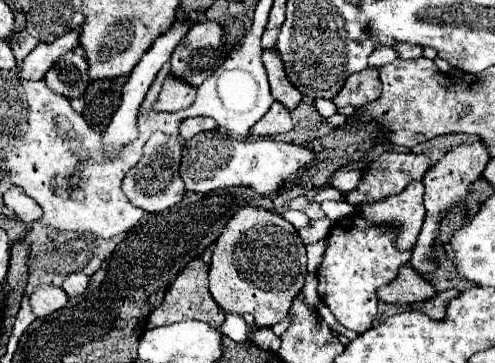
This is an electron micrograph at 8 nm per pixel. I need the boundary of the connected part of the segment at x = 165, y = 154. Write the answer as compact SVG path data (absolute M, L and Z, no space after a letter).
M154 133L148 139L148 143L144 145L144 155L142 155L140 163L136 163L122 181L122 191L134 207L148 211L148 213L160 213L182 201L184 183L178 173L180 151L182 151L182 141L178 141L176 137L168 137L164 133Z

